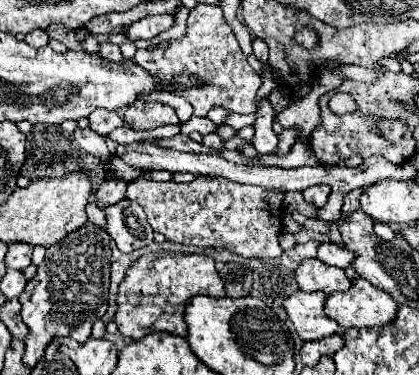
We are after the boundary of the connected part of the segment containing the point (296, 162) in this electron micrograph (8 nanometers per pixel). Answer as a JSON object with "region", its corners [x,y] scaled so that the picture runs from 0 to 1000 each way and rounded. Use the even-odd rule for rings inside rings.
{"region":[[[706,379],[706,389],[683,416],[625,421],[625,443],[668,443],[668,448],[706,448],[706,443],[764,443],[764,427],[740,405],[730,379]]]}

